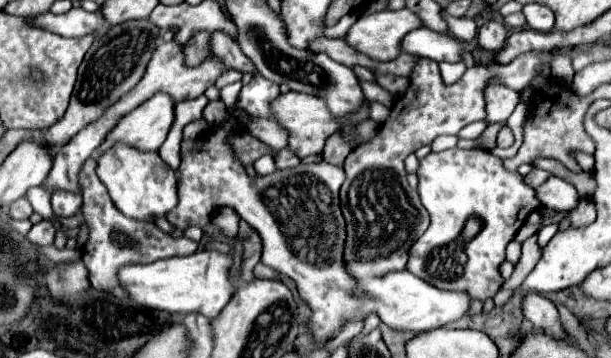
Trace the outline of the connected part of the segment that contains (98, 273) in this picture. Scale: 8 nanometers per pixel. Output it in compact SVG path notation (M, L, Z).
M88 158L82 172L80 172L80 186L82 186L82 196L84 196L84 206L82 214L86 218L86 224L90 228L88 242L84 244L82 250L82 260L86 268L90 270L90 282L96 290L112 290L118 288L118 270L128 264L150 264L162 258L172 258L172 256L188 256L198 250L198 242L182 236L182 238L172 238L170 234L162 232L156 228L154 222L150 220L140 220L140 222L130 222L128 216L122 216L118 208L114 208L114 202L110 200L108 192L104 190L104 184L96 176L96 160Z

